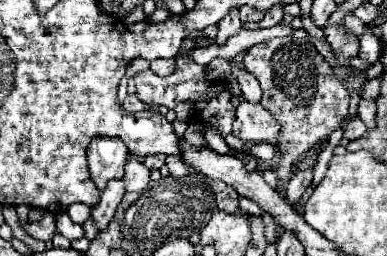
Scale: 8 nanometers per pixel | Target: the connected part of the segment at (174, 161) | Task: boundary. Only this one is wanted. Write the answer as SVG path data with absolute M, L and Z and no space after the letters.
M168 155L168 157L166 157L166 165L168 165L168 169L170 169L170 175L174 175L174 177L184 177L184 175L188 175L188 173L194 173L194 175L202 177L196 169L190 169L190 165L186 165L184 161L180 161L178 155Z

